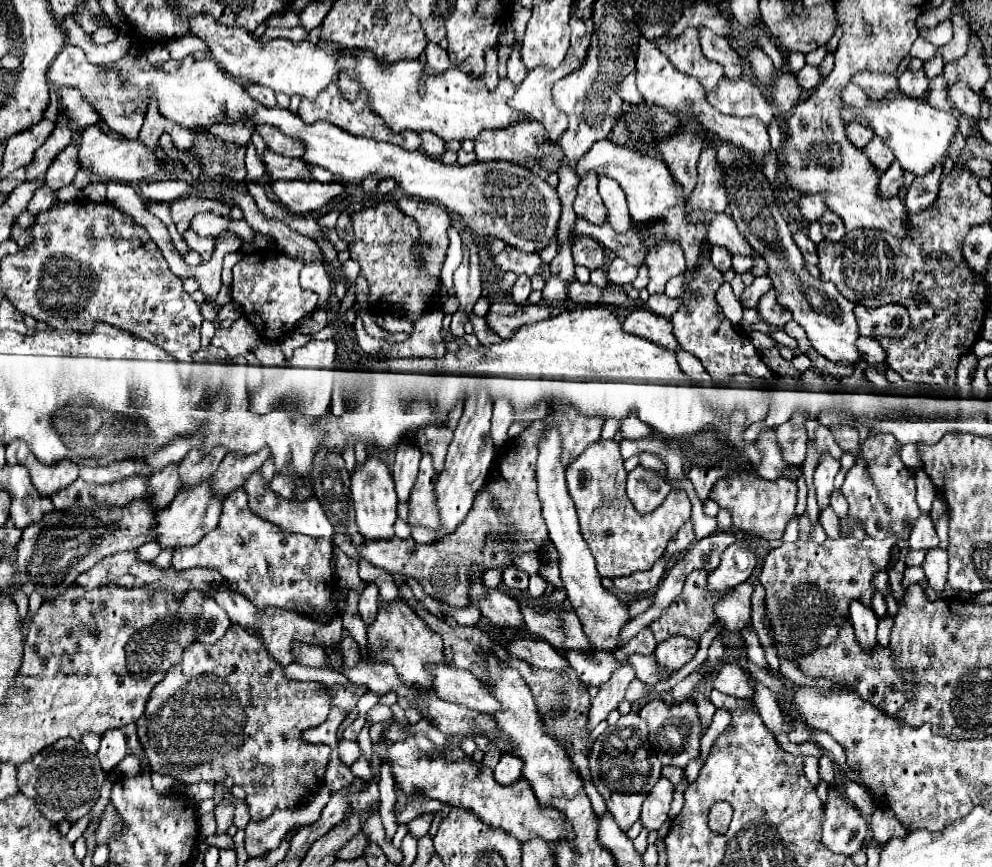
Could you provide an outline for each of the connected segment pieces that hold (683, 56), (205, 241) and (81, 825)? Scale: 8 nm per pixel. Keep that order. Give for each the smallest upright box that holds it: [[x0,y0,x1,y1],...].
[[656,28,724,92],[184,230,216,262],[66,813,90,844]]

